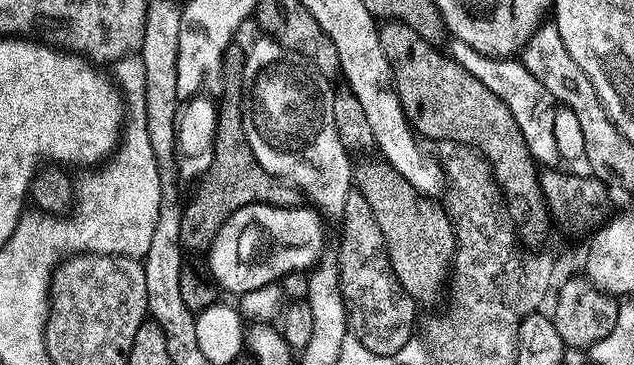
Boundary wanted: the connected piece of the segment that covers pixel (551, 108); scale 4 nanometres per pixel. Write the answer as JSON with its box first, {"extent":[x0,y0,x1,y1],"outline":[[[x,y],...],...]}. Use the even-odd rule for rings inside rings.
{"extent":[450,41,561,168],"outline":[[[452,41],[450,57],[454,58],[465,72],[473,72],[489,92],[493,92],[513,112],[513,120],[517,120],[517,128],[521,128],[521,136],[525,136],[525,144],[529,144],[529,152],[534,156],[536,163],[543,168],[555,168],[560,165],[561,159],[557,152],[557,140],[553,137],[553,116],[557,109],[556,99],[539,83],[538,79],[526,70],[522,61],[511,58],[493,59],[469,48],[469,44]]]}

